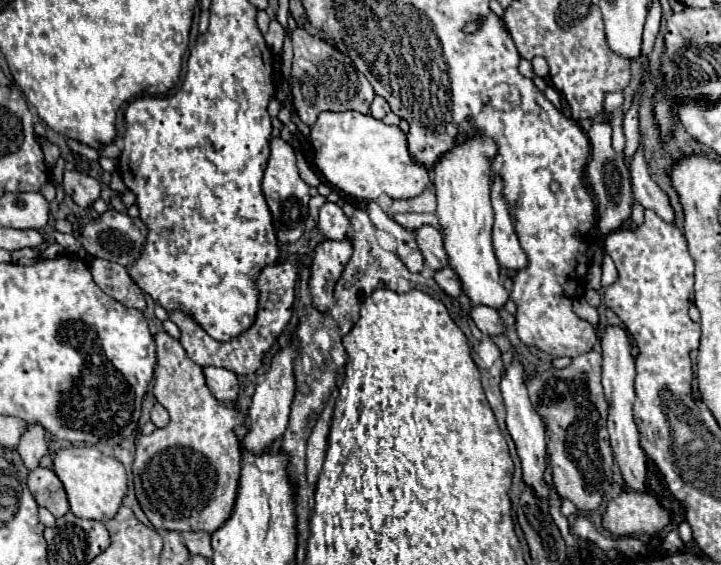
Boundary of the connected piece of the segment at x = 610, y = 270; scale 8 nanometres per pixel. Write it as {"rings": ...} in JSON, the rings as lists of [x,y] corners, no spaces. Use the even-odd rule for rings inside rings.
{"rings":[[[605,256],[603,258],[603,278],[601,278],[601,286],[603,288],[607,288],[607,286],[611,286],[615,280],[617,280],[617,268],[615,268],[615,264],[611,262],[611,258],[609,256]]]}

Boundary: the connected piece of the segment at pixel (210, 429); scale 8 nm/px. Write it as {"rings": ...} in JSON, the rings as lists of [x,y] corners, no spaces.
{"rings":[[[167,332],[155,334],[157,344],[157,376],[153,394],[159,404],[163,404],[171,416],[171,422],[167,428],[157,428],[149,436],[141,436],[137,440],[135,450],[135,462],[133,462],[133,484],[137,500],[149,518],[149,522],[155,526],[155,530],[203,530],[213,534],[217,528],[221,528],[227,518],[233,512],[235,500],[237,500],[237,488],[239,488],[239,474],[241,474],[241,444],[237,436],[233,434],[233,428],[245,422],[245,416],[229,408],[227,404],[219,404],[211,390],[205,384],[203,366],[195,364],[183,346],[171,338]]]}

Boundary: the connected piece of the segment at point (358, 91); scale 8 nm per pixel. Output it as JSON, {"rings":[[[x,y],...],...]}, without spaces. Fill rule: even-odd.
{"rings":[[[301,26],[293,30],[291,38],[293,38],[293,66],[291,66],[293,106],[299,118],[307,126],[313,126],[319,112],[323,110],[331,110],[331,112],[355,110],[361,114],[369,114],[369,106],[375,96],[373,86],[363,74],[359,74],[359,70],[353,66],[349,56],[341,54],[335,46],[321,40],[319,36],[311,36]]]}

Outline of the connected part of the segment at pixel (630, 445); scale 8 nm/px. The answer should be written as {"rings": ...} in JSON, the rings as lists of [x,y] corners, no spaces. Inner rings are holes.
{"rings":[[[605,326],[601,336],[601,350],[603,350],[603,392],[605,400],[609,404],[609,416],[607,416],[607,430],[611,436],[611,448],[615,454],[615,460],[621,468],[625,484],[635,492],[645,492],[645,454],[639,446],[639,432],[633,420],[633,402],[635,402],[635,362],[631,354],[631,344],[627,338],[627,332],[617,326]]]}

